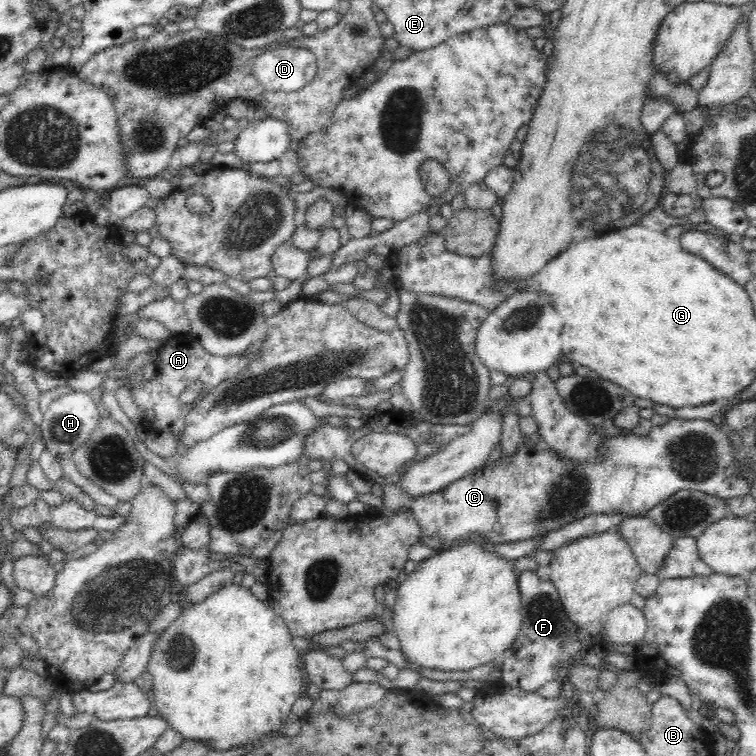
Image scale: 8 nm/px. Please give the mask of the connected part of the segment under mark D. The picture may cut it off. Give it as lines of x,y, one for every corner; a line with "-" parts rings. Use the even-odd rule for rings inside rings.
276,46
253,60
253,73
267,91
300,90
317,72
314,53
305,48

